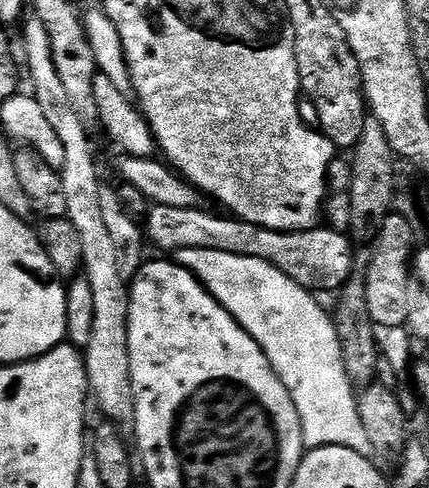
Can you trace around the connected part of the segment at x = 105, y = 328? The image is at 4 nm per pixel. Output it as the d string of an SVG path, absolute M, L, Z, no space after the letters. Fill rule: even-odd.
M31 16L23 26L23 54L27 57L27 70L31 73L31 86L45 120L49 120L53 130L65 148L62 176L65 184L65 204L67 218L81 232L83 249L83 270L89 288L93 288L93 340L85 348L85 361L89 390L103 409L106 421L127 428L135 421L135 393L129 368L129 304L131 295L128 283L123 283L123 270L119 267L121 252L113 248L109 228L105 228L105 216L101 216L101 183L99 166L95 163L95 150L91 147L88 127L79 119L77 112L69 105L69 95L57 74L57 64L53 64L53 48L49 32L39 17Z

